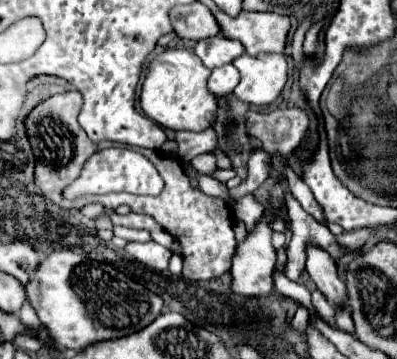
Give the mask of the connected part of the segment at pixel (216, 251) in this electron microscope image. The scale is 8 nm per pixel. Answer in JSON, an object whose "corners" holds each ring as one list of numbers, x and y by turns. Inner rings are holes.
{"corners":[[150,150,148,158,164,178,164,190,158,196,132,196,132,194,106,194,98,196,98,204,106,210,116,210,120,204,128,204,138,214,152,216,168,234,172,234,182,246,184,268,182,274,190,280,212,280,226,274,236,254,236,240,232,230,232,206,210,198,200,190,190,188,190,180,182,170,182,162,176,156,164,156]]}

